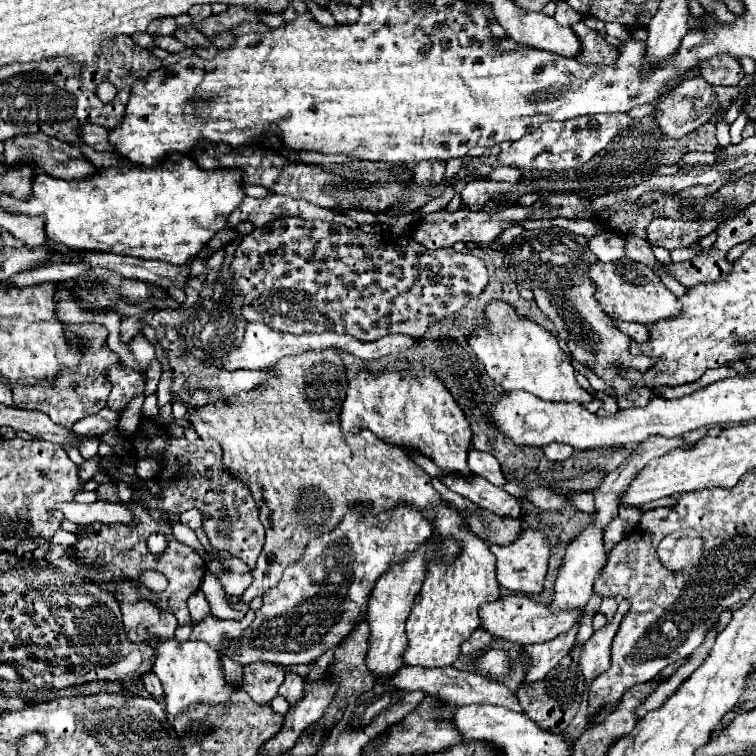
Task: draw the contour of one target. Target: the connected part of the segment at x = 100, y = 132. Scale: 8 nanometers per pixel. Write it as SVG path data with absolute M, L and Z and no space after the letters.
M80 125L80 139L96 151L110 151L108 147L108 129L98 125Z

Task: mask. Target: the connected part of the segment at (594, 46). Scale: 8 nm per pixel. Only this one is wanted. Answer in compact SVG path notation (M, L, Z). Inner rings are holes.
M582 21L572 25L576 37L580 37L580 63L614 63L616 61L616 47L608 45L598 31L588 29Z

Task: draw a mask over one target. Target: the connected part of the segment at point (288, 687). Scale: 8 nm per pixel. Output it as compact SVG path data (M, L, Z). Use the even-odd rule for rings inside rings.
M288 671L284 683L282 683L280 689L278 689L278 693L280 693L288 703L296 703L296 701L302 697L302 693L304 693L304 679L302 679L298 673Z

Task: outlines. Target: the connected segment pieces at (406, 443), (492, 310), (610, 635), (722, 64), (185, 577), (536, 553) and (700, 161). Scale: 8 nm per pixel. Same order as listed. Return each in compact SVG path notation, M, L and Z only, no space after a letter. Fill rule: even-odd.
M396 361L394 365L388 365L380 375L374 375L370 371L358 371L356 377L348 381L348 393L340 411L340 425L344 431L350 431L350 433L358 433L360 429L370 429L376 437L388 443L394 443L398 447L418 449L422 455L436 461L440 469L460 471L462 475L470 473L466 463L468 447L472 439L470 425L460 405L454 401L454 397L450 395L446 385L438 379L438 375L430 367L418 361Z
M492 299L484 309L486 327L468 335L468 343L476 357L482 361L486 373L504 389L522 389L546 401L590 401L590 393L584 391L576 377L572 359L558 345L558 339L540 327L536 321L530 321L516 313L512 305L500 299Z
M623 599L615 613L610 625L596 631L584 645L580 653L580 669L586 681L596 679L600 673L604 673L610 667L610 645L619 629L620 623L630 609L628 600Z
M714 57L712 61L704 63L702 69L702 77L710 83L710 85L728 85L728 87L736 87L742 77L744 77L744 69L740 67L740 63L732 57Z
M132 543L132 545L128 547L128 553L130 553L130 559L134 559L134 565L136 565L138 571L142 571L142 569L156 569L156 571L164 573L164 575L168 577L168 581L170 581L168 589L166 589L164 593L160 593L160 595L150 593L148 589L140 587L140 597L146 599L146 601L156 601L154 605L158 605L160 609L170 611L170 613L178 619L180 625L188 625L188 623L190 623L190 613L188 613L186 601L188 601L188 597L190 597L192 593L196 593L196 591L200 589L202 577L204 577L204 573L206 573L206 571L204 571L204 563L206 563L206 561L204 561L194 549L190 549L190 547L186 549L186 545L182 545L182 543L168 543L166 551L164 551L162 555L152 555L152 553L146 551L146 547L140 547L140 545L134 545L134 543Z
M524 529L524 533L512 545L506 545L506 547L492 545L492 553L496 555L496 579L500 587L512 593L530 595L530 597L542 593L544 577L548 569L548 557L550 557L550 543L540 531Z
M686 153L682 157L684 163L688 165L712 165L712 161L716 161L716 155L714 153Z

